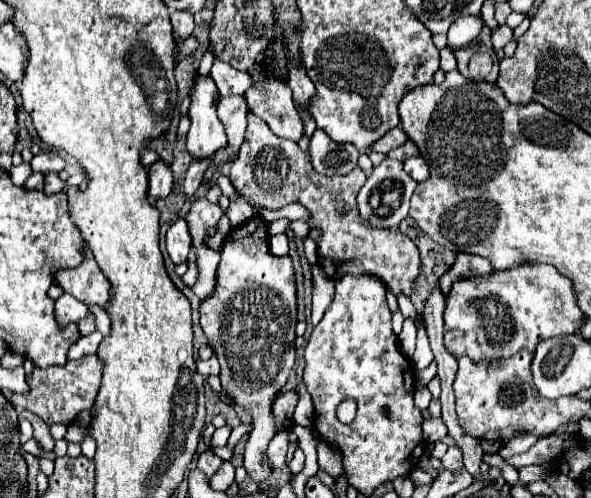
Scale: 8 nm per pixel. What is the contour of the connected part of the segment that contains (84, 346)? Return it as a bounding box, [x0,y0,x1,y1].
[68,332,104,360]

